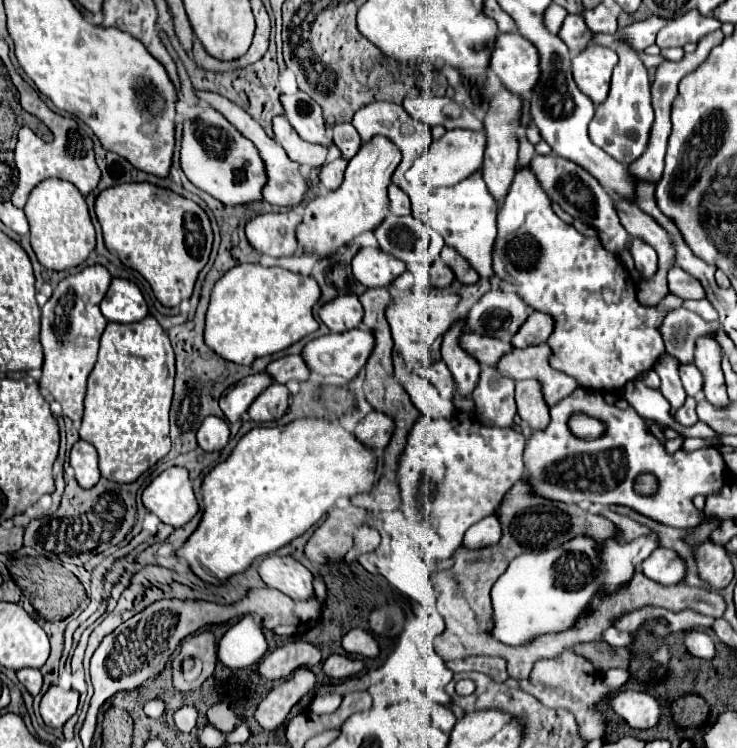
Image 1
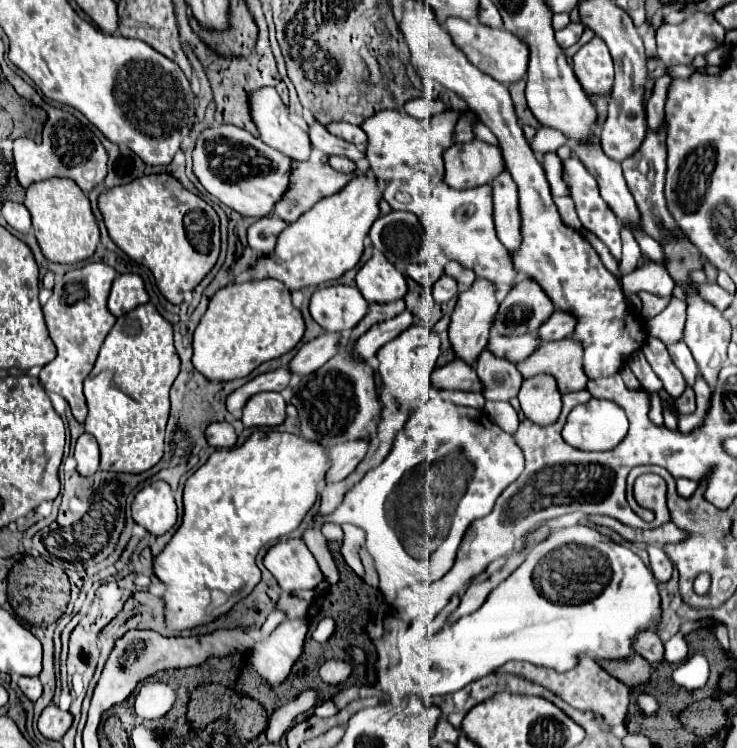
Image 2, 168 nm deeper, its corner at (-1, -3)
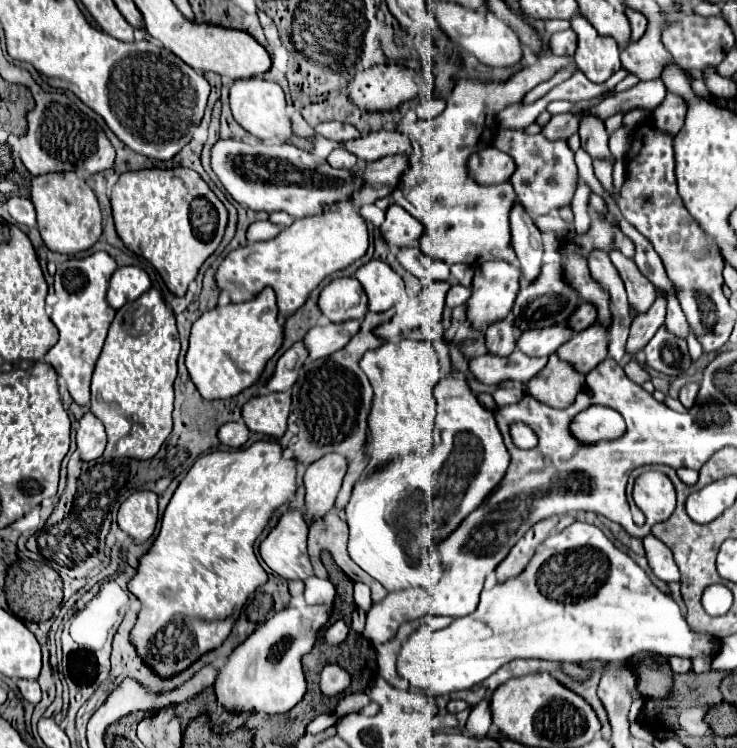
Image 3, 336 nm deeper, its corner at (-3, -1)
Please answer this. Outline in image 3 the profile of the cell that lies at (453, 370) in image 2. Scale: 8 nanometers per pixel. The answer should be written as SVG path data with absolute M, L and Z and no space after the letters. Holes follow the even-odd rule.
M514 350L514 354L510 354L508 358L494 358L490 354L474 356L468 360L468 368L478 382L498 386L506 380L512 380L516 384L528 382L546 366L546 362L548 358L530 358L520 350Z

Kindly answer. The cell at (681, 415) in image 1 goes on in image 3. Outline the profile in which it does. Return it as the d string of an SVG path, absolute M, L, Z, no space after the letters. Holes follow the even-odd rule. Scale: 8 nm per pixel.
M686 384L686 386L680 390L680 402L684 404L684 408L692 408L692 406L694 406L696 396L698 396L698 390L700 390L698 384Z

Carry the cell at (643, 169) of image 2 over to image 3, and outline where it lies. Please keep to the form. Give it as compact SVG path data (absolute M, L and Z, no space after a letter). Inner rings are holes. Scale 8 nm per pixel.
M666 94L662 106L658 106L658 110L654 110L652 114L654 128L674 136L682 128L684 114L686 114L686 104L682 102L682 98L678 98L676 94Z

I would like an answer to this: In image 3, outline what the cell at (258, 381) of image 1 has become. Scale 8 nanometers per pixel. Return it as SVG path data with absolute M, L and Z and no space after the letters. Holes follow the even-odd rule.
M302 342L294 344L290 350L286 350L278 360L272 378L266 382L266 388L270 392L284 392L284 390L292 388L292 384L298 378L298 370L300 370L302 362L306 360L306 356L308 354L306 354L306 348L302 346Z

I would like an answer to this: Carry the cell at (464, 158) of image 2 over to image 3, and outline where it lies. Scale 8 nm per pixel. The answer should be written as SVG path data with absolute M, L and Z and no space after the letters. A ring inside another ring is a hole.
M488 146L480 152L474 152L468 158L466 168L474 182L490 186L490 184L502 184L510 178L510 174L514 172L514 160L508 154L500 152L496 146Z

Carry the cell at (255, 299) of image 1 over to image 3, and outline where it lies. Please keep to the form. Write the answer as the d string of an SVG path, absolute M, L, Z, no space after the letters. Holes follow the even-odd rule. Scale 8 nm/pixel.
M266 286L248 302L216 306L194 322L190 348L186 354L186 368L202 398L230 398L258 380L266 362L280 350L282 342L284 326L278 322L276 292Z

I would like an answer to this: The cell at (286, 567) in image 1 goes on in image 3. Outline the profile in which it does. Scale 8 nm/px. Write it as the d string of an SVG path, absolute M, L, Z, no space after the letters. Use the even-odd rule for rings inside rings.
M284 512L280 516L276 528L260 544L260 556L276 574L280 574L286 580L312 578L314 576L314 566L312 566L308 550L306 550L306 538L308 538L308 526L302 520L302 512Z

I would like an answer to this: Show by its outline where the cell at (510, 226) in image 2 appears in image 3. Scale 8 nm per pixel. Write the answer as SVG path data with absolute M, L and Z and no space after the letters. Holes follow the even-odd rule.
M514 200L510 210L510 236L522 274L528 282L532 282L538 276L542 264L542 232L518 200Z

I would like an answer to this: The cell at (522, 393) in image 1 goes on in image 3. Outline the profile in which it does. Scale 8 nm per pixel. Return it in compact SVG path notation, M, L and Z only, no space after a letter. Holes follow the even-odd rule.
M550 356L546 370L526 384L526 394L550 408L566 408L574 402L578 390L584 388L584 376L568 362Z

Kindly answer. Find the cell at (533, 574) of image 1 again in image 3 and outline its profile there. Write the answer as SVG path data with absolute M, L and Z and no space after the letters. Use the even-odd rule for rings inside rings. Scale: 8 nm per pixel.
M574 522L560 534L546 538L518 576L498 582L490 590L482 590L480 604L472 614L456 618L442 630L430 630L422 624L402 646L398 672L410 682L410 686L426 690L428 696L440 696L472 688L516 658L556 662L622 662L640 652L692 658L710 656L714 652L714 642L716 638L710 634L690 632L678 604L668 594L660 592L650 582L648 574L626 552L618 550L600 528L586 522Z

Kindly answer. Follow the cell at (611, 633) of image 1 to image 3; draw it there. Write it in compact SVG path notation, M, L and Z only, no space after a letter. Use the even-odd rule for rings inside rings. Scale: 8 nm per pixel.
M666 656L666 662L670 664L672 672L688 672L688 670L690 670L690 660L688 660L688 658L678 658L678 656Z

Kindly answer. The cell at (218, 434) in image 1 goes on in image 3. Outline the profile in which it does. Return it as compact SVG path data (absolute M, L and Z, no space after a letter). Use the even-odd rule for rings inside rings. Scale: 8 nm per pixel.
M228 422L228 424L222 424L222 428L218 430L220 442L230 448L240 448L248 440L248 434L250 432L244 422Z

